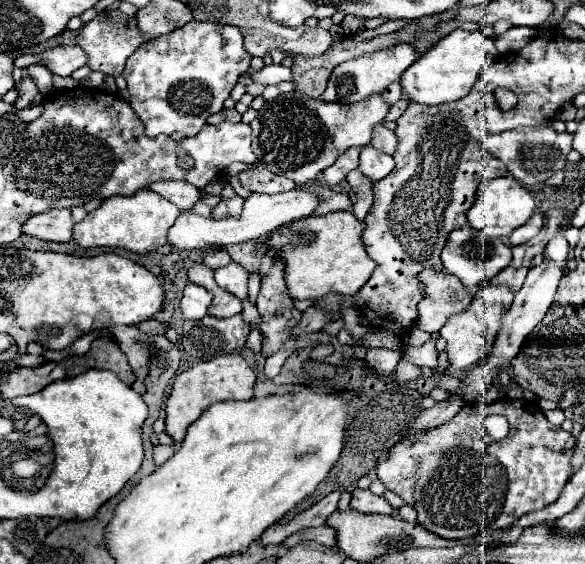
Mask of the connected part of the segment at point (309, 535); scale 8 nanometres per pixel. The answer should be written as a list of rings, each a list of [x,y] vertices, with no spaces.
[[[331,526],[305,528],[305,530],[301,530],[301,532],[295,532],[295,534],[291,534],[291,536],[283,542],[283,546],[291,548],[291,546],[303,542],[303,540],[315,540],[315,542],[325,544],[325,546],[329,546],[329,548],[337,548],[337,532],[335,532],[335,528],[331,528]]]

